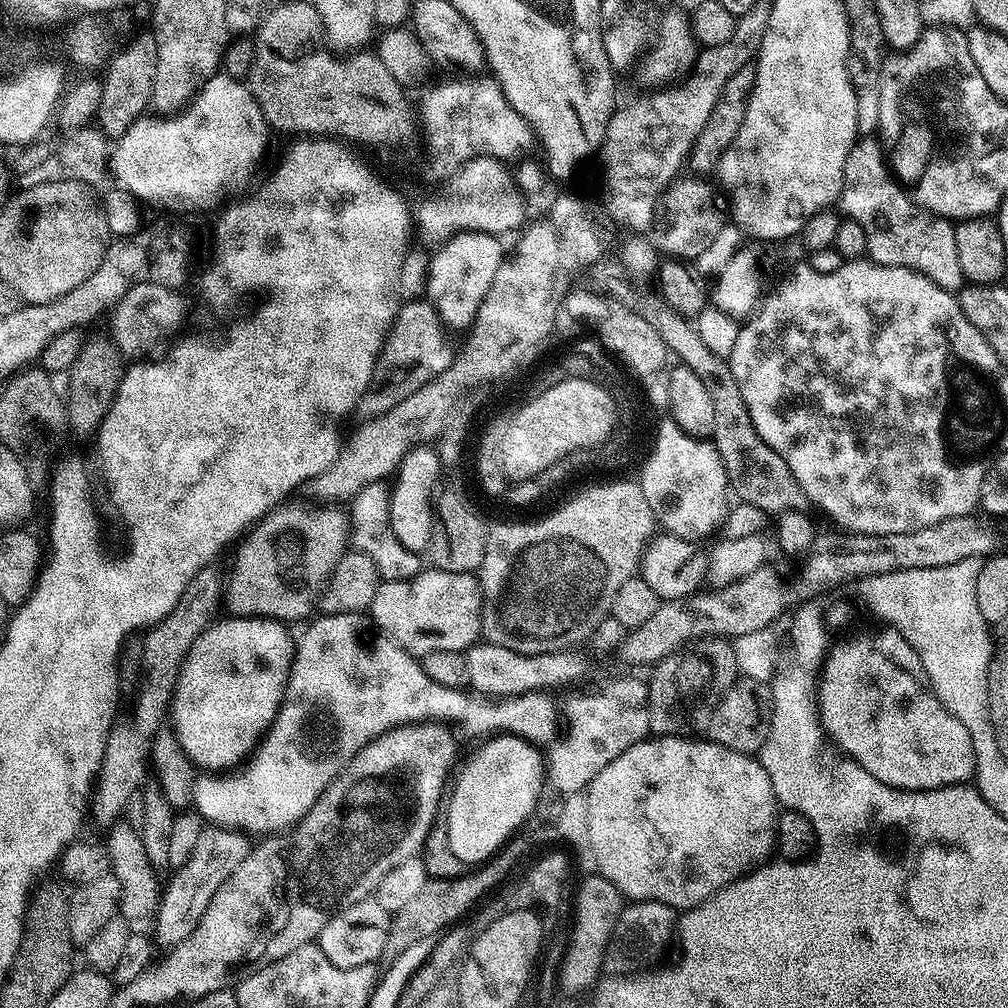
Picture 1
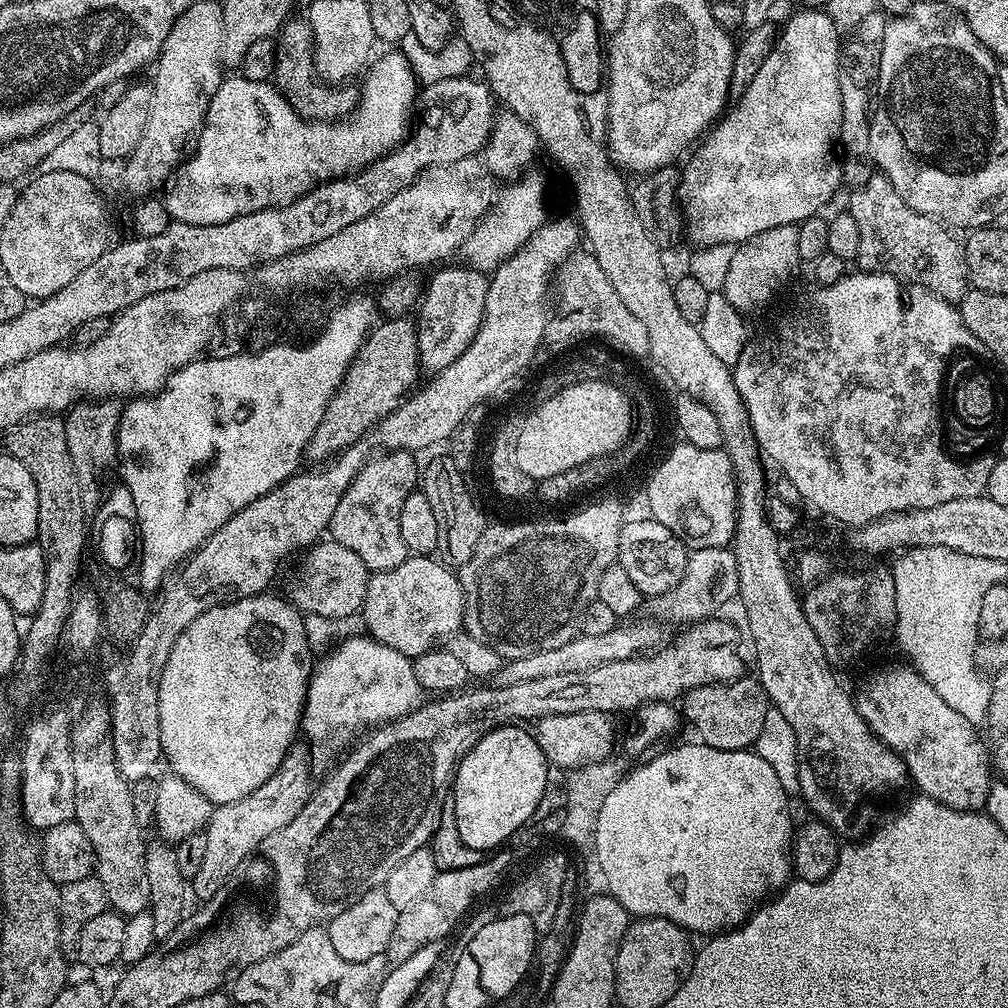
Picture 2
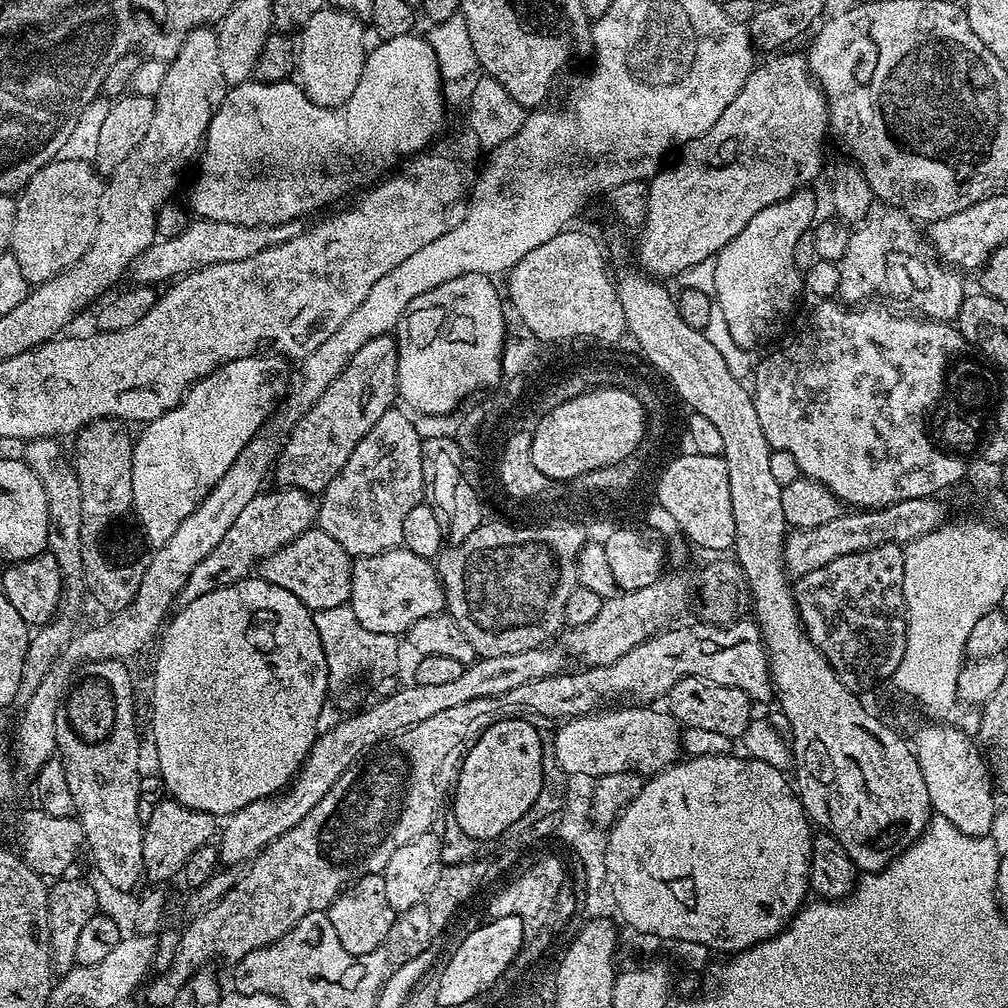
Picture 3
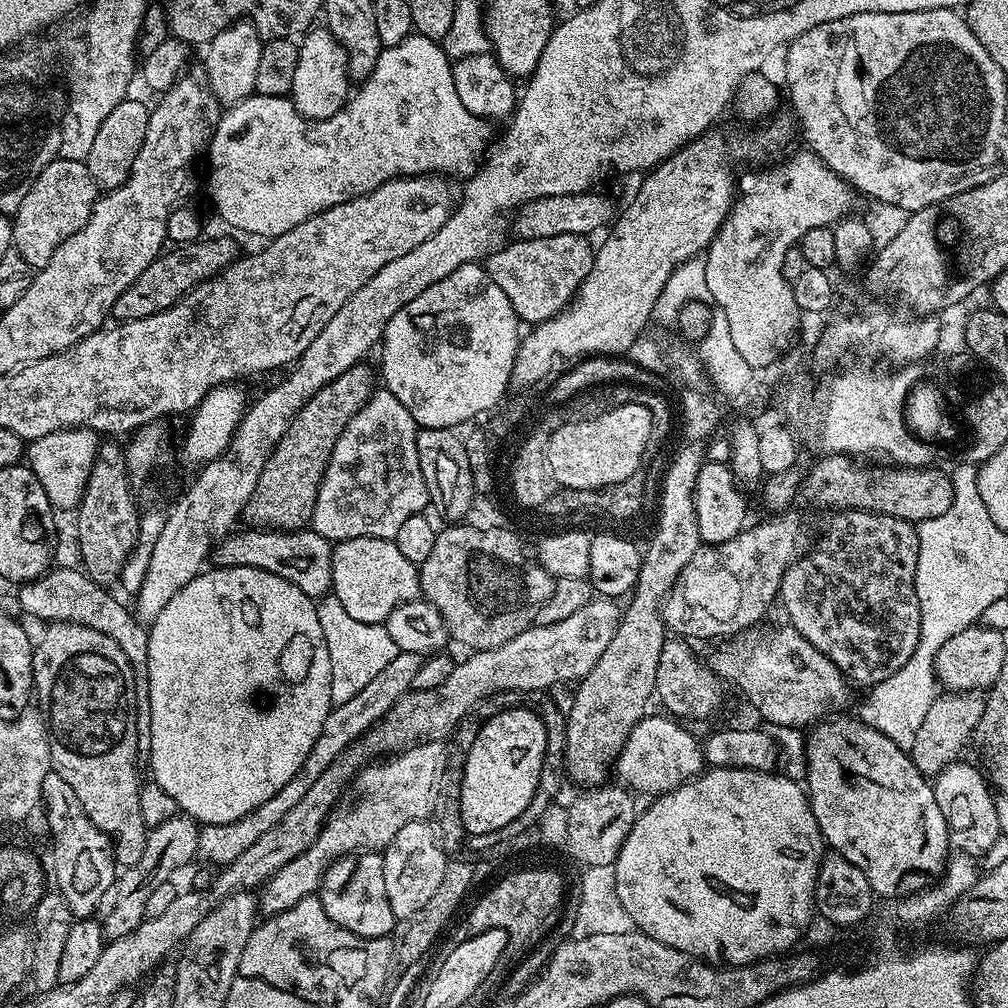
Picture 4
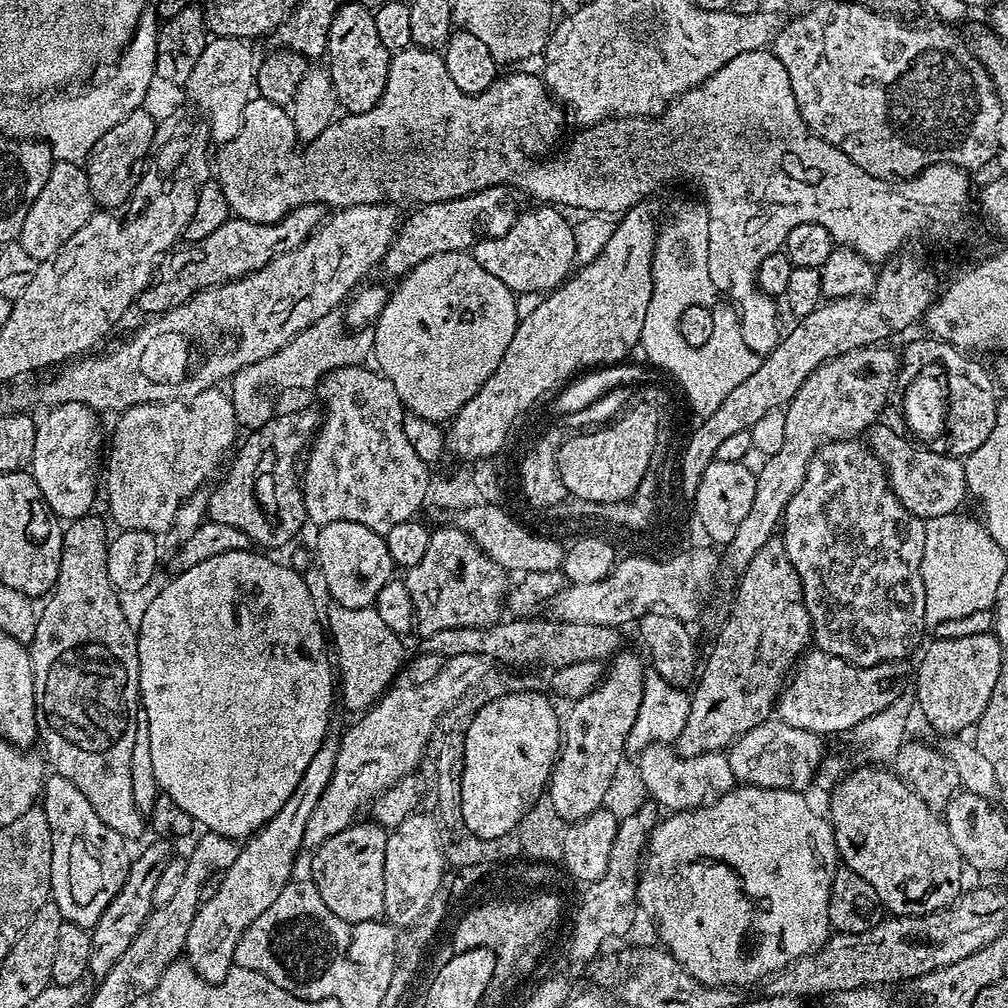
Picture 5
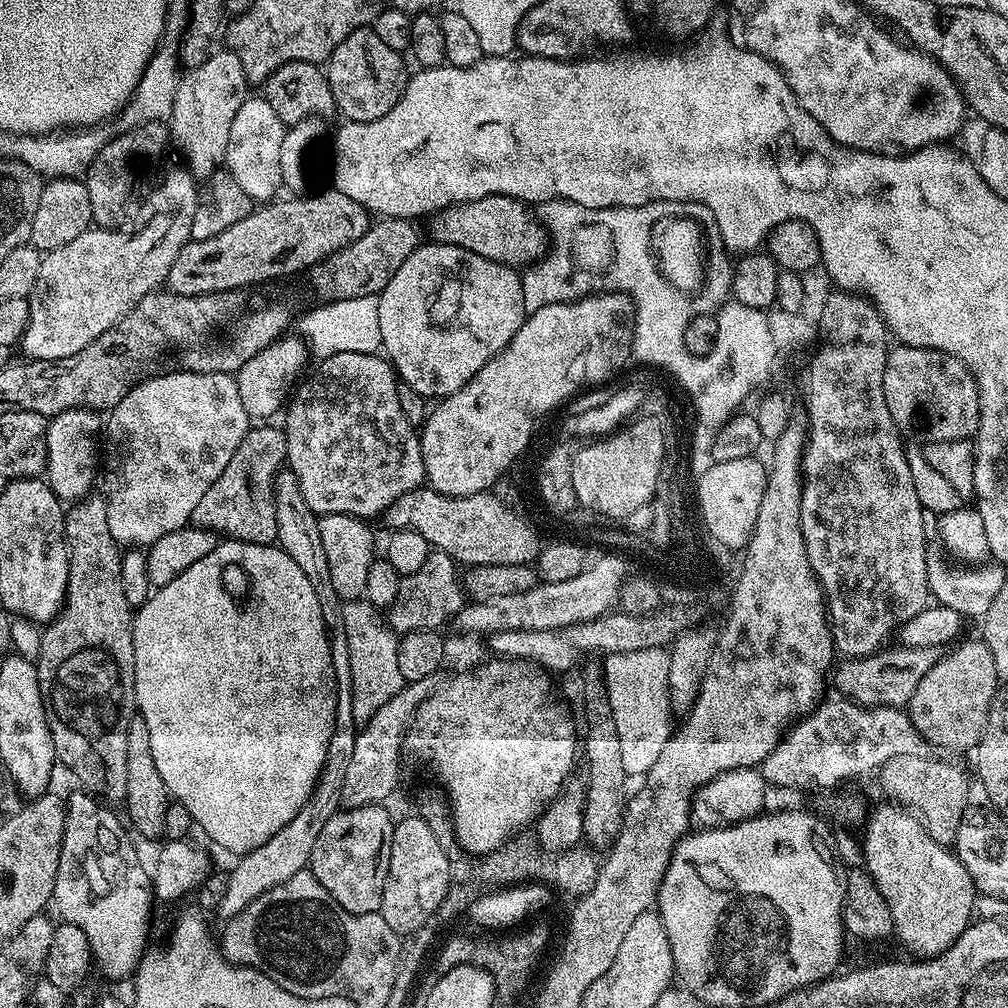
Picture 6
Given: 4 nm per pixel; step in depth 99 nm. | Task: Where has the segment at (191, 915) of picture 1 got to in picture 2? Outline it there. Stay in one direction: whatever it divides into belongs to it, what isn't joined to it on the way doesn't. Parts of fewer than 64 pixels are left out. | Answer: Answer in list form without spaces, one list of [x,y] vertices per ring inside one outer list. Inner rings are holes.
[[[293,746],[280,769],[265,784],[258,786],[254,794],[246,794],[246,798],[238,798],[238,802],[213,807],[210,822],[203,831],[206,858],[194,878],[195,895],[197,892],[200,898],[207,898],[215,894],[240,865],[259,849],[269,834],[290,826],[290,822],[302,814],[302,806],[306,806],[314,791],[312,764],[308,761],[309,749],[304,748]]]

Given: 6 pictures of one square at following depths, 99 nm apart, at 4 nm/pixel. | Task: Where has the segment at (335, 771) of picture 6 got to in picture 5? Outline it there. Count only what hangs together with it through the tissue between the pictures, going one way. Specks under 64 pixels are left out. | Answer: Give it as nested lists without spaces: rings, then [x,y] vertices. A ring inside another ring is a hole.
[[[335,734],[324,737],[318,754],[314,754],[314,762],[306,766],[306,774],[302,774],[302,782],[298,782],[286,806],[282,806],[282,810],[278,810],[259,832],[243,841],[238,858],[234,858],[234,866],[223,869],[218,894],[203,901],[198,914],[194,914],[190,934],[186,934],[184,952],[193,970],[206,982],[216,984],[226,978],[234,965],[234,950],[246,926],[250,926],[262,910],[268,909],[293,879],[292,867],[296,864],[296,855],[304,848],[304,835],[314,806],[318,806],[318,798],[322,798],[326,786],[330,786],[330,778],[336,769],[340,739]]]

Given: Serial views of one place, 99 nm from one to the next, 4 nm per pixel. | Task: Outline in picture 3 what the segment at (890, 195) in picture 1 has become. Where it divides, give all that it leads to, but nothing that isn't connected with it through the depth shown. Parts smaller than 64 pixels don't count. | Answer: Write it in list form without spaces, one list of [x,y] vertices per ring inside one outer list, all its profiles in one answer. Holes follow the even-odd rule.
[[[883,202],[873,203],[868,208],[866,217],[851,229],[846,252],[843,258],[838,261],[839,290],[837,297],[844,302],[863,301],[865,299],[864,292],[872,292],[875,288],[880,288],[885,284],[886,275],[889,274],[894,260],[898,260],[899,264],[904,266],[907,274],[912,276],[913,289],[908,294],[908,304],[911,307],[909,309],[925,319],[936,320],[940,323],[955,321],[966,295],[966,289],[964,289],[964,284],[959,277],[961,275],[936,256],[932,246],[922,239],[921,231],[919,234],[917,228],[919,228],[917,223],[899,208],[893,208],[893,206]]]

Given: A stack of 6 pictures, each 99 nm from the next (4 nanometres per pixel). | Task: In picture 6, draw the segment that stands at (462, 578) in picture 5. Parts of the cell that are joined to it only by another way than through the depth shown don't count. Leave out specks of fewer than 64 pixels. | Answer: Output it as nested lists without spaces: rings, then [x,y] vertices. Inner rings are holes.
[[[439,550],[429,551],[426,562],[422,562],[422,567],[414,574],[403,577],[400,582],[400,589],[394,598],[394,602],[386,609],[386,624],[396,634],[405,632],[427,632],[429,630],[443,629],[443,624],[451,621],[459,614],[461,608],[466,603],[466,589],[462,583],[461,573],[458,571],[456,561],[447,554]]]

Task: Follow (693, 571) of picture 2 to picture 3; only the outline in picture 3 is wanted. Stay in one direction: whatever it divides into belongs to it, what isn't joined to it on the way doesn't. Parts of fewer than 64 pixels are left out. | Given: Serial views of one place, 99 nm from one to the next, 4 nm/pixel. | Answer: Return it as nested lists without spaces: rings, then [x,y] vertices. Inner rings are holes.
[[[672,576],[655,580],[650,586],[642,586],[642,590],[634,590],[633,592],[617,591],[616,595],[607,597],[601,603],[598,610],[598,618],[594,618],[590,622],[573,627],[572,633],[568,636],[568,648],[576,656],[584,656],[584,664],[604,668],[608,664],[613,664],[618,658],[622,658],[622,654],[626,654],[636,644],[650,636],[656,635],[657,631],[663,629],[680,611],[688,604],[688,584],[680,576]]]

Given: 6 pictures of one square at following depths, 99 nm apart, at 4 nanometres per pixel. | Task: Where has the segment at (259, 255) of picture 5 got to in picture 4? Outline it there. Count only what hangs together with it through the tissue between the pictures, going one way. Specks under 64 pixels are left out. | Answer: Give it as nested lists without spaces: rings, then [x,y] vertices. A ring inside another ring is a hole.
[[[216,236],[213,240],[201,238],[195,244],[176,246],[171,250],[173,252],[165,251],[157,256],[156,260],[119,295],[112,307],[111,317],[115,321],[137,321],[138,318],[148,318],[151,314],[168,309],[178,303],[192,288],[220,275],[238,256],[236,244],[228,236]]]

